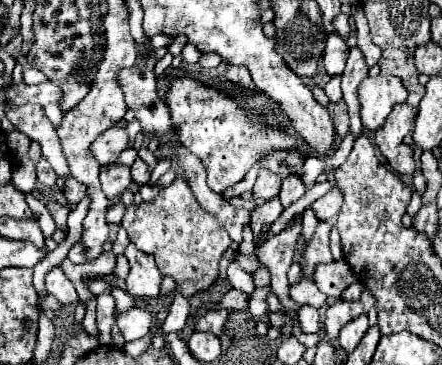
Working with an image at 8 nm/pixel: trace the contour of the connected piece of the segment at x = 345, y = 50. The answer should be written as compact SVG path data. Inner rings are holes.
M337 32L335 34L329 34L327 36L325 56L323 56L327 74L341 74L343 68L345 68L347 56L349 56L349 46L345 44L345 40Z

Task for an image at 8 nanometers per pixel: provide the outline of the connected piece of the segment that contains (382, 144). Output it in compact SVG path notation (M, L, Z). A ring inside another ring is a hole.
M407 102L397 104L393 108L393 112L387 116L385 124L375 134L377 148L387 158L391 168L401 174L415 172L413 148L403 142L403 138L413 130L415 114L417 114L417 110L411 110L411 106Z

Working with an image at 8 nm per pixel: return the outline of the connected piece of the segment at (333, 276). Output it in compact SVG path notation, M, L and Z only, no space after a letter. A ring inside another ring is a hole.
M333 262L327 266L319 266L319 270L315 270L315 284L319 286L319 290L323 294L327 294L329 298L337 300L343 292L345 286L353 284L357 278L351 274L349 266L345 262Z

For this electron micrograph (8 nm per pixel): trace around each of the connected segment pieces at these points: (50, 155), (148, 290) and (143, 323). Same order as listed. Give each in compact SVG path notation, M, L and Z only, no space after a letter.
M15 106L11 110L5 110L5 116L23 134L27 134L31 140L41 144L41 148L45 150L43 154L49 160L49 164L53 166L53 170L57 172L57 176L69 176L69 166L61 152L59 138L41 106Z
M133 242L125 250L125 258L129 260L129 276L127 276L127 292L133 296L157 296L161 284L161 272L155 266L151 254L145 254L133 246Z
M135 306L135 308L119 314L119 318L115 322L117 322L125 342L133 342L137 338L143 338L151 330L151 320L153 320L153 316L147 310Z

